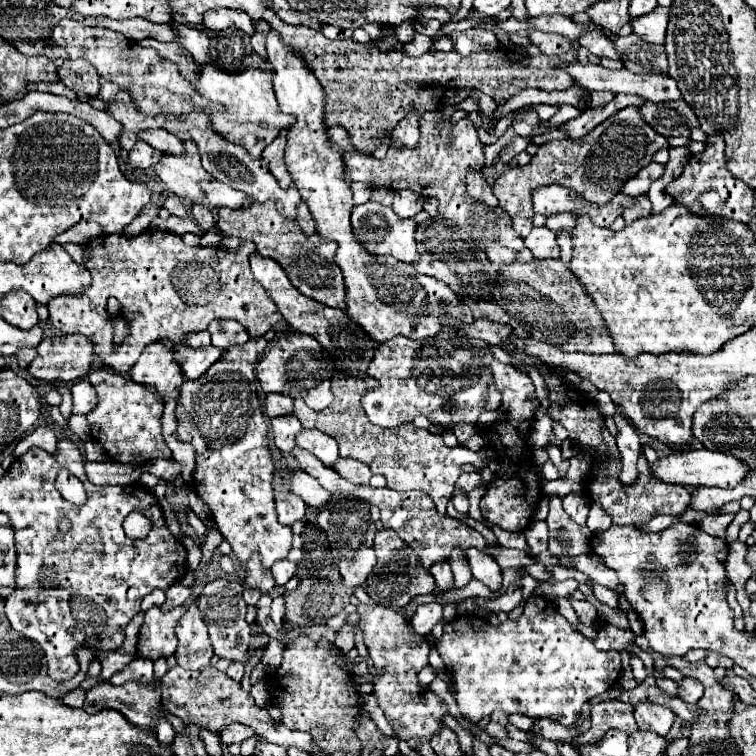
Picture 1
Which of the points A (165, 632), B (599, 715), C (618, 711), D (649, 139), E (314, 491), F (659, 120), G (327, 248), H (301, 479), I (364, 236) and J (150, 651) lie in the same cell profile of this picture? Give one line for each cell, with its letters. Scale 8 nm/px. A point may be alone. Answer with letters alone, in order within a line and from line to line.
A J
B C
D
E H
F
G
I

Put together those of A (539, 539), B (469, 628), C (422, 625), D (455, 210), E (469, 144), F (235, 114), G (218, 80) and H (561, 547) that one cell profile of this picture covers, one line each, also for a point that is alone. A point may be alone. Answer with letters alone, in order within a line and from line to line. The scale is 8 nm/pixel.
A
B
C
D E
F G
H

